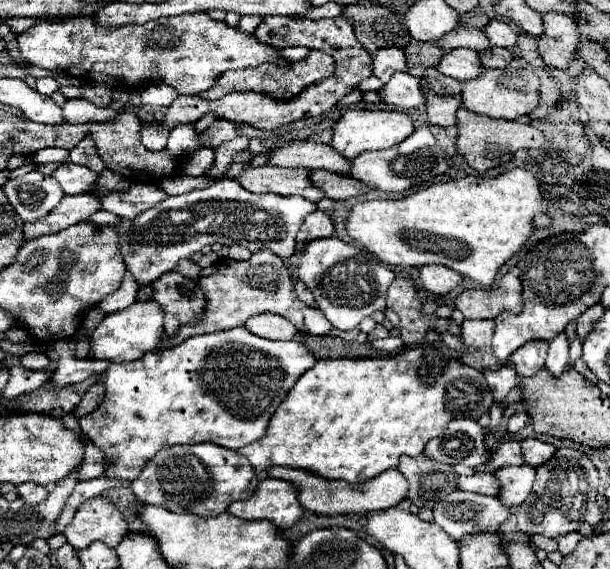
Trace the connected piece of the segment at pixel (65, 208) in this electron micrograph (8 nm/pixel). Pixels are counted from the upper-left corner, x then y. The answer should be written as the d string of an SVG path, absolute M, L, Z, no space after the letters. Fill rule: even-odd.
M77 194L77 196L65 196L61 204L43 220L25 224L25 238L33 240L45 234L55 234L67 226L85 222L91 214L101 210L101 202L93 194Z

